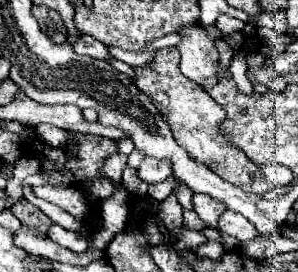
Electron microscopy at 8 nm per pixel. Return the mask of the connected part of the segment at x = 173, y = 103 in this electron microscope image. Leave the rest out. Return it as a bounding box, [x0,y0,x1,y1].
[130,48,268,194]

